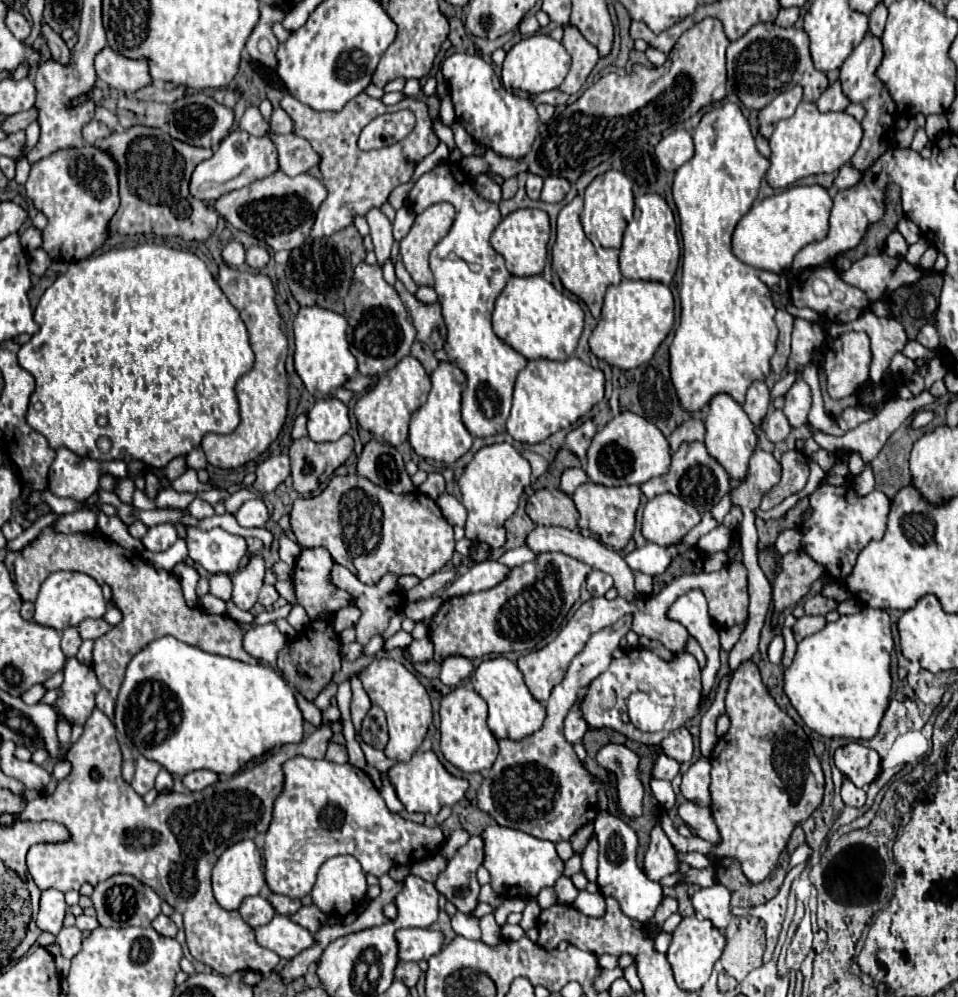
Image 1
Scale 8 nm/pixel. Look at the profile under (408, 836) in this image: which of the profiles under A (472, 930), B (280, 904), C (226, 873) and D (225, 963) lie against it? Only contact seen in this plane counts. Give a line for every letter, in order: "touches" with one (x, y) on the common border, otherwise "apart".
A: apart
B: touches (287, 895)
C: touches (263, 867)
D: touches (283, 783)

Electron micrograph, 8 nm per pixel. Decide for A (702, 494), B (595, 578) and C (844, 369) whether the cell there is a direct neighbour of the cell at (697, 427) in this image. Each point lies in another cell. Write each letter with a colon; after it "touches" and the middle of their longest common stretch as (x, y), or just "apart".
A: touches (687, 442)
B: apart
C: apart

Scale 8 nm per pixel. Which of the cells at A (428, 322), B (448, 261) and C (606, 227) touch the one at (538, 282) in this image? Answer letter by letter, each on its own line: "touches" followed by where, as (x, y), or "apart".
A: apart
B: touches (493, 328)
C: apart

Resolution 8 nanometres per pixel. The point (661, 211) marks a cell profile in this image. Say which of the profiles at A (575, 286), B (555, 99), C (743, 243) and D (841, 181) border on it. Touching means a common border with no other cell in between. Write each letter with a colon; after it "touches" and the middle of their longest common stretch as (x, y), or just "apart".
A: touches (619, 264)
B: apart
C: apart
D: apart

